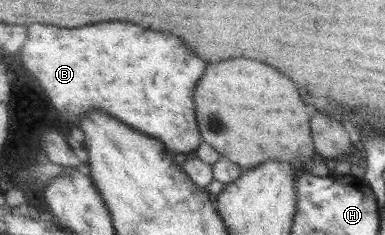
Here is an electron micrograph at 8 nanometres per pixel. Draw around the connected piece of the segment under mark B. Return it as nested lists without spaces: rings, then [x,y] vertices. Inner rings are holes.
[[[100,22],[82,28],[62,28],[52,24],[32,24],[28,44],[22,50],[26,68],[42,82],[50,100],[60,112],[70,112],[76,120],[88,110],[102,108],[116,118],[132,124],[136,130],[146,132],[164,143],[173,154],[194,152],[202,144],[202,134],[196,118],[196,86],[204,76],[208,62],[192,52],[182,38],[148,30],[132,22]]]

